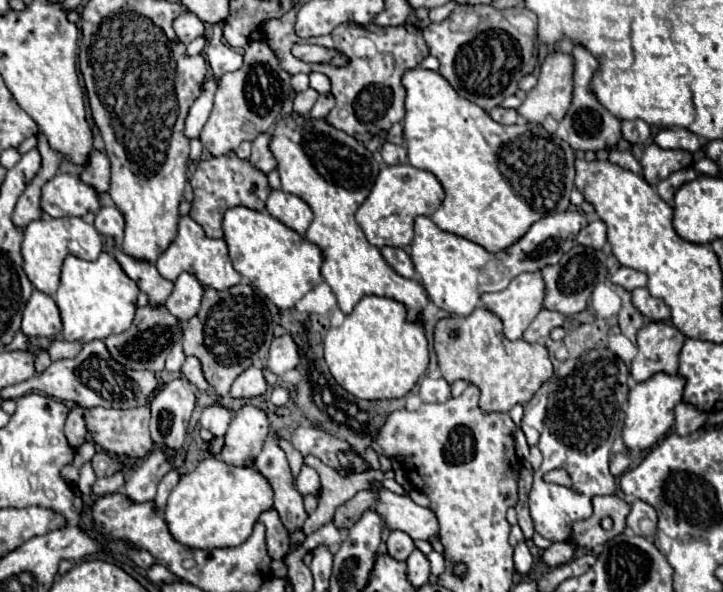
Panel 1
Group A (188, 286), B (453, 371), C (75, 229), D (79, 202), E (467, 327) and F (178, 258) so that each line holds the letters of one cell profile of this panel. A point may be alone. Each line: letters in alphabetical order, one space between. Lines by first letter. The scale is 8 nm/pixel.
A
B E
C
D
F

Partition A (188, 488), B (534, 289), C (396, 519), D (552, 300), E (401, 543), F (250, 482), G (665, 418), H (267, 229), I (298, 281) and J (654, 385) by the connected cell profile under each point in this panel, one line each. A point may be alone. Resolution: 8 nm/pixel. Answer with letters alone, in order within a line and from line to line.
A F
B
C
D
E
G J
H I

